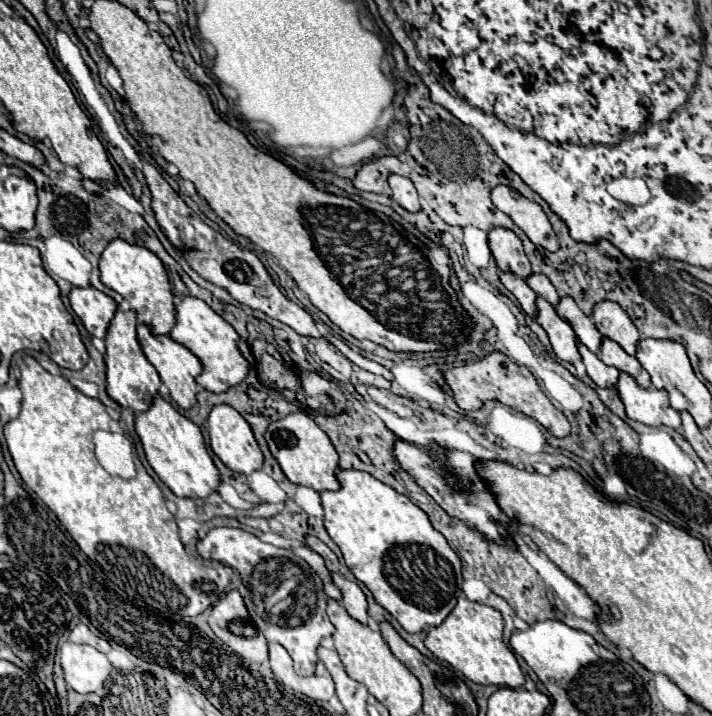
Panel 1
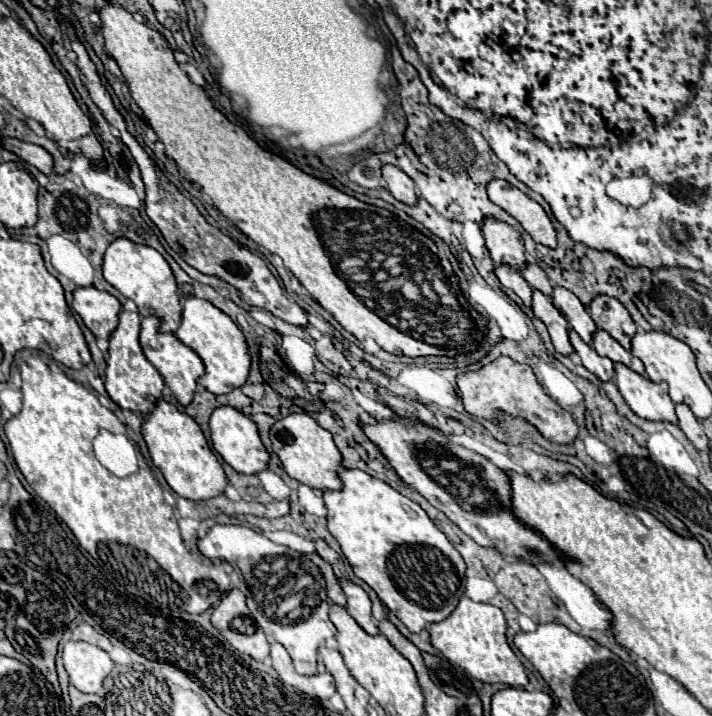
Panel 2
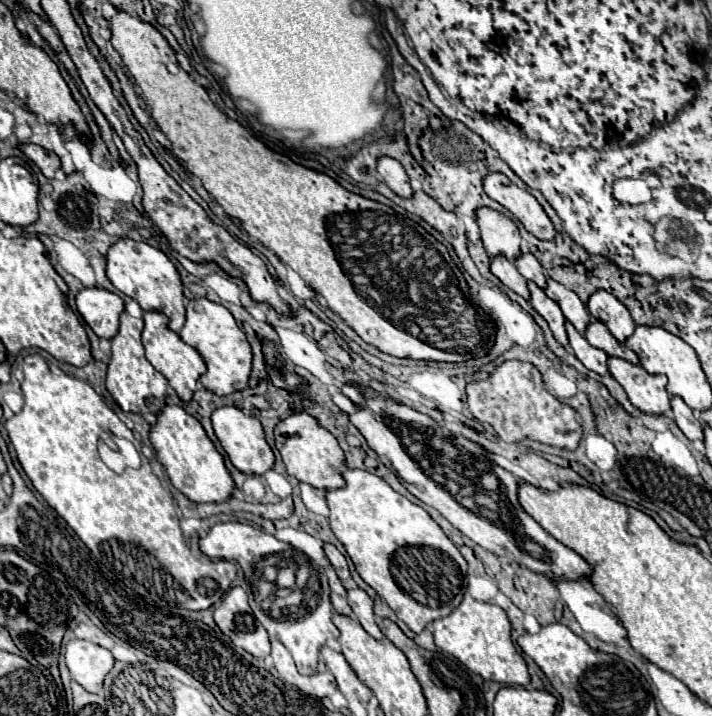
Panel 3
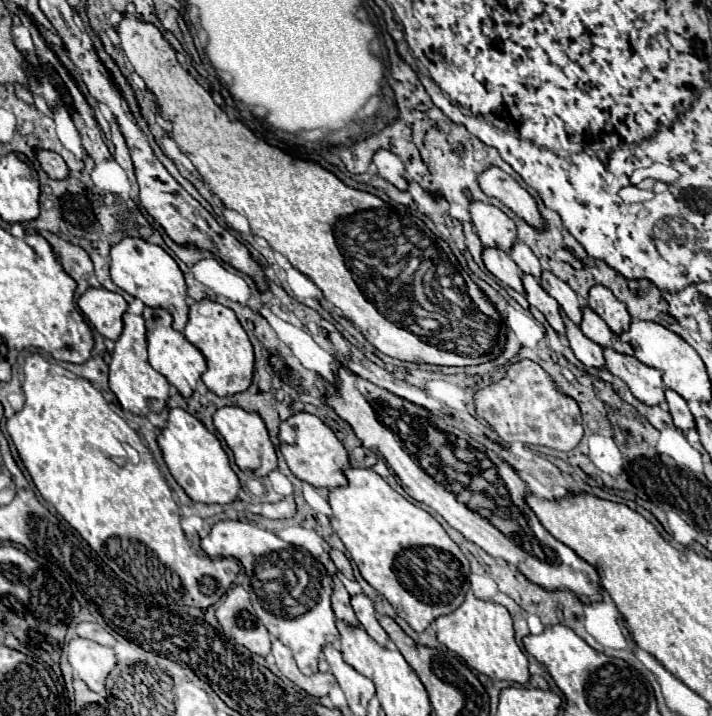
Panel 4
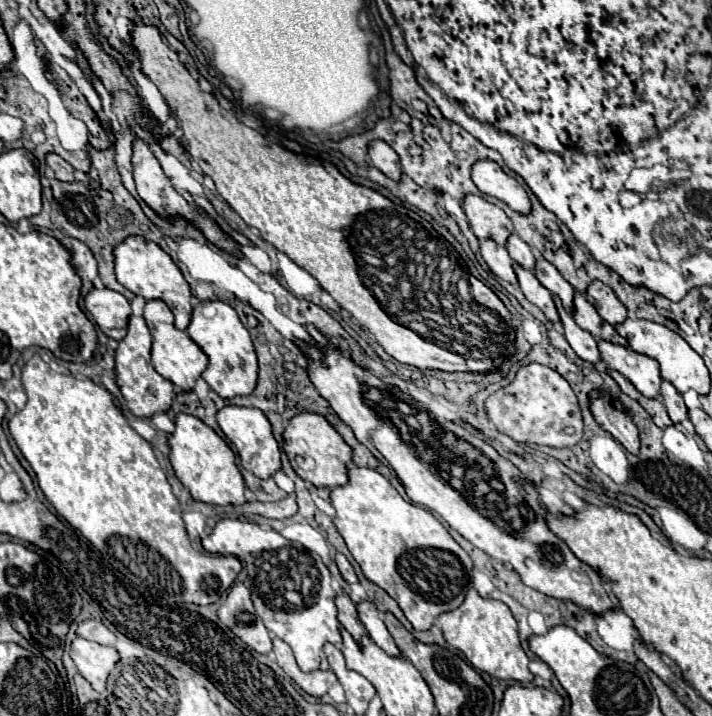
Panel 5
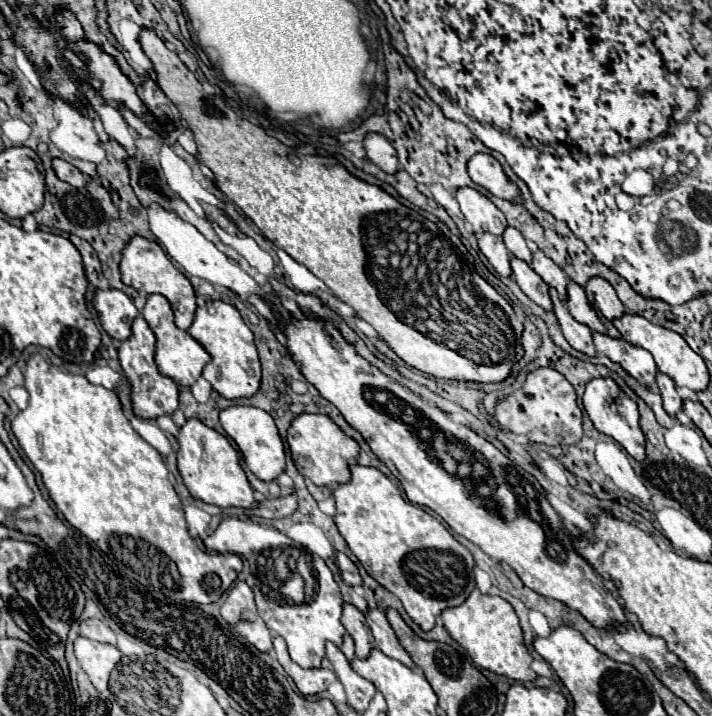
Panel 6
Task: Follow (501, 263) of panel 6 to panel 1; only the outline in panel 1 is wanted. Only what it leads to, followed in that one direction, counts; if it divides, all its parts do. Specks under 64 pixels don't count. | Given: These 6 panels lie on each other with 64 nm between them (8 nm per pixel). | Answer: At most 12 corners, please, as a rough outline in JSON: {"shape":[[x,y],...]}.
{"shape":[[512,272],[500,282],[518,298],[528,316],[536,316],[534,290]]}

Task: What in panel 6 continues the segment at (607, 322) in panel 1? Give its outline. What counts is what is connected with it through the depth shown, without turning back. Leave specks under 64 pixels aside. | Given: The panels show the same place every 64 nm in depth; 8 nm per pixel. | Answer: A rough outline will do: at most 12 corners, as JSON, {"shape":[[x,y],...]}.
{"shape":[[608,280],[586,282],[588,300],[608,320],[626,312]]}

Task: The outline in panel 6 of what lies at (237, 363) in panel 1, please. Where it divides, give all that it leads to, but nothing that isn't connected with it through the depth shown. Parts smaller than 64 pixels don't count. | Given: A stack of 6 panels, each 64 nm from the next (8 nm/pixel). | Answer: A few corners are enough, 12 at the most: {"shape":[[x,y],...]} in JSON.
{"shape":[[208,300],[188,332],[212,356],[220,396],[262,382],[254,334],[232,304]]}

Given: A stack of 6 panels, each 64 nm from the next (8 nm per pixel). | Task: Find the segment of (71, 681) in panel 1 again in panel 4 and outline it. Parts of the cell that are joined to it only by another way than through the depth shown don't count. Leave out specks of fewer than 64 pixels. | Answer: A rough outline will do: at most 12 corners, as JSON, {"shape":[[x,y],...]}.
{"shape":[[70,640],[74,676],[98,694],[116,666],[112,648]]}

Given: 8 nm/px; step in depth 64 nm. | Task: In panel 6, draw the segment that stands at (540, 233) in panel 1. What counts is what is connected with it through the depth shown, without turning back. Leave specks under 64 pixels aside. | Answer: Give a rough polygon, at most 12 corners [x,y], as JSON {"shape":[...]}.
{"shape":[[474,154],[468,174],[494,196],[516,200],[518,186],[490,154]]}

